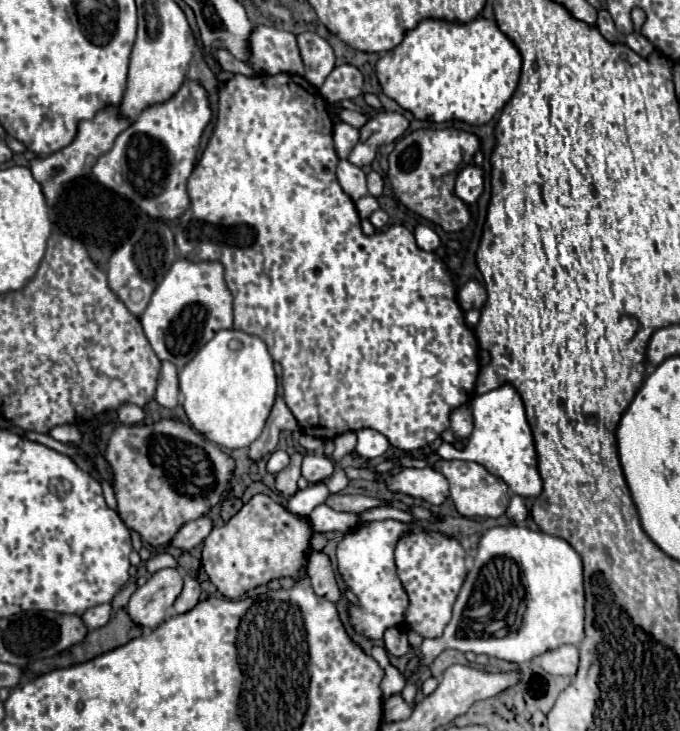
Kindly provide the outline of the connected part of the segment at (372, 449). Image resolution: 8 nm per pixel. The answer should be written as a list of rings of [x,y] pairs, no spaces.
[[[360,429],[358,431],[356,453],[362,459],[380,457],[388,447],[390,447],[390,443],[388,443],[388,439],[380,431],[376,431],[376,429]]]

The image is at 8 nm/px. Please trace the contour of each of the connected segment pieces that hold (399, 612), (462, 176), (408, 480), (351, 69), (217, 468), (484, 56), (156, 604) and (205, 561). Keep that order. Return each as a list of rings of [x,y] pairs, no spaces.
[[[372,521],[362,523],[354,533],[344,535],[344,539],[338,543],[338,571],[360,603],[358,607],[350,605],[352,625],[368,639],[382,639],[388,627],[398,627],[404,623],[408,597],[396,575],[394,545],[406,531],[408,527],[400,521]]]
[[[468,165],[466,169],[462,169],[456,177],[456,183],[454,183],[454,195],[458,199],[462,199],[466,205],[474,203],[482,189],[484,189],[484,181],[482,181],[482,169],[476,167],[476,165]]]
[[[434,467],[402,469],[402,473],[388,477],[386,483],[392,491],[426,499],[432,505],[440,505],[448,493],[446,477]]]
[[[338,65],[326,77],[324,85],[320,87],[322,97],[328,103],[338,103],[342,99],[354,99],[362,95],[362,73],[354,65]]]
[[[162,419],[150,425],[138,423],[114,427],[106,447],[106,461],[114,471],[114,493],[120,519],[130,529],[138,531],[142,541],[150,543],[156,549],[168,545],[170,537],[174,537],[180,525],[206,515],[210,507],[218,505],[224,499],[234,471],[234,461],[226,453],[222,453],[214,443],[204,441],[202,435],[192,431],[188,425],[174,419]]]
[[[478,17],[472,23],[448,23],[436,19],[424,19],[416,29],[406,31],[400,45],[384,53],[376,63],[376,77],[382,91],[394,99],[402,109],[410,111],[422,121],[462,121],[468,125],[488,123],[496,111],[500,111],[512,97],[520,79],[522,57],[514,43],[498,29],[496,21]]]
[[[178,569],[156,571],[132,593],[126,611],[136,625],[144,629],[156,629],[166,619],[166,611],[172,607],[180,591],[182,573]]]
[[[254,495],[224,525],[214,527],[202,543],[202,567],[216,589],[238,599],[244,593],[268,585],[272,579],[302,577],[308,563],[312,527],[308,519],[290,513],[268,495]]]

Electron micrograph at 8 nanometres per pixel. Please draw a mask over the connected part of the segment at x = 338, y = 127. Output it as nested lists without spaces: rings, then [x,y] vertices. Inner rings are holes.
[[[336,123],[334,125],[334,147],[340,159],[346,159],[350,155],[350,149],[358,143],[358,129],[348,123]]]

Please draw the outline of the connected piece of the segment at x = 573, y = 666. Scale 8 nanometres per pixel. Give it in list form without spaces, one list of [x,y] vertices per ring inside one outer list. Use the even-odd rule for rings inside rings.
[[[562,645],[554,651],[540,655],[540,665],[552,675],[576,675],[578,671],[578,649],[574,645]]]

